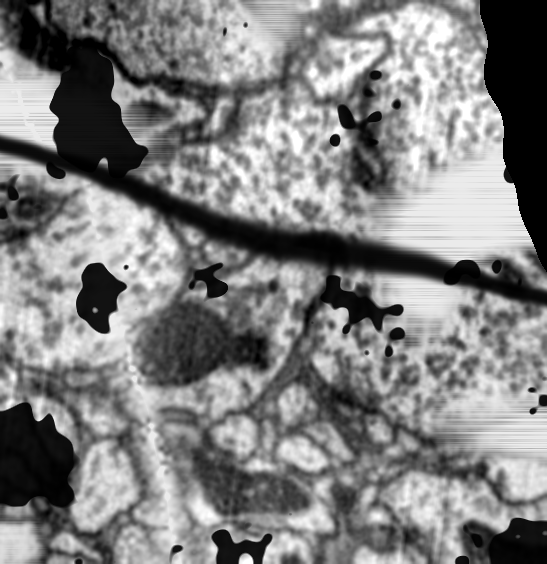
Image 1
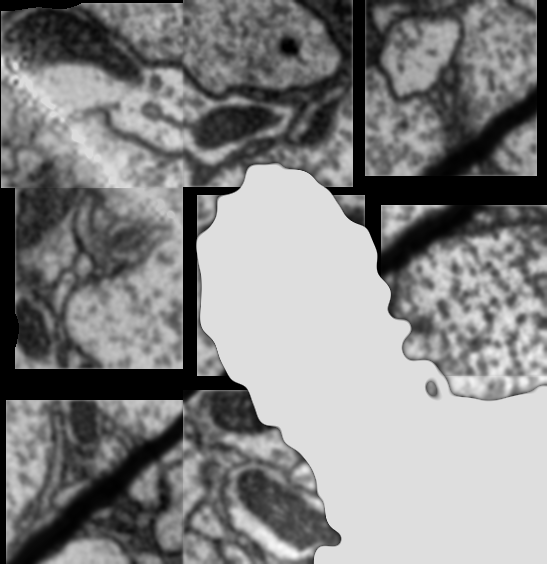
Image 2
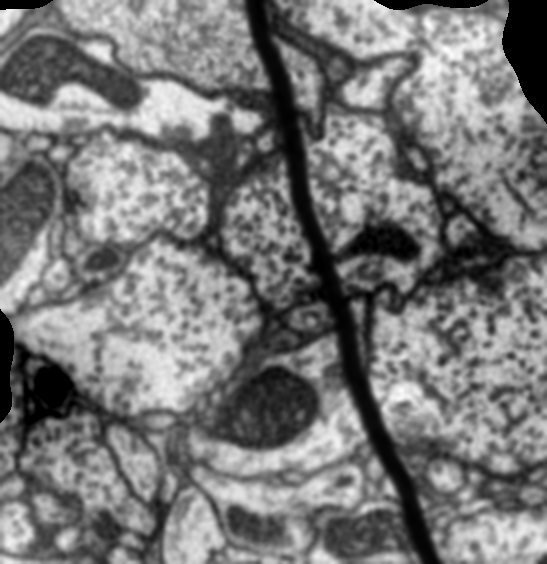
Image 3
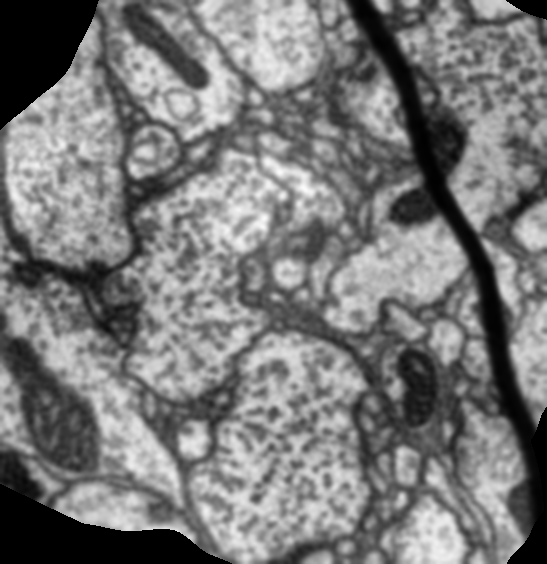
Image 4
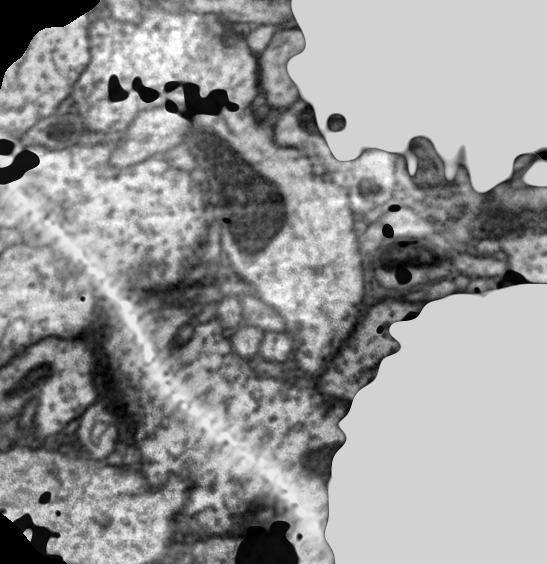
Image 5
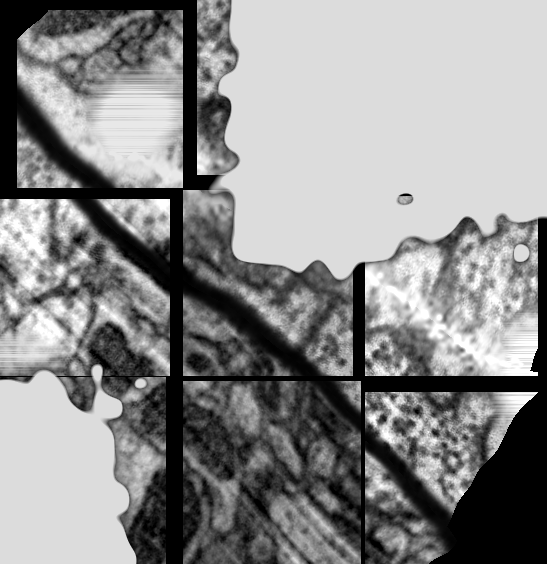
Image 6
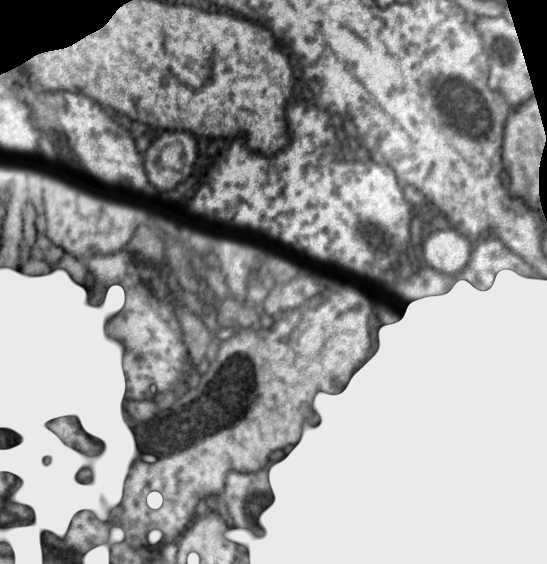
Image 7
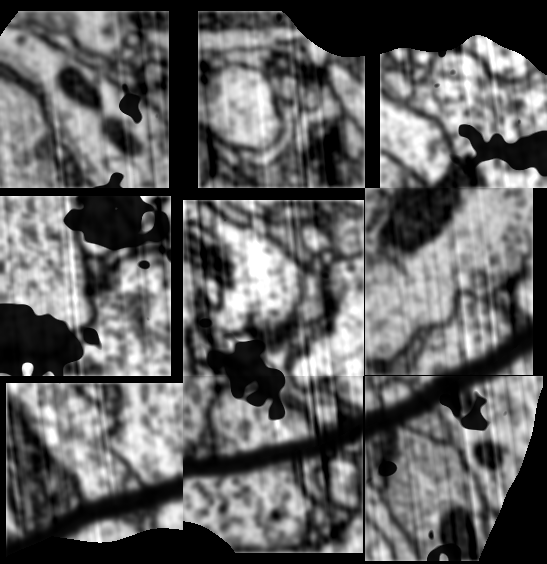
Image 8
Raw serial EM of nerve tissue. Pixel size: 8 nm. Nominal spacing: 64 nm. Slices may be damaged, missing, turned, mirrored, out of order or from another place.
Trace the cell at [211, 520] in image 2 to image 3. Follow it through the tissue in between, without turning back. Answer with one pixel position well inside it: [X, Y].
[235, 557]

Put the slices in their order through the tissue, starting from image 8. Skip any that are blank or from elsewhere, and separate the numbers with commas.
8, 4, 7, 5, 6, 3, 1, 2

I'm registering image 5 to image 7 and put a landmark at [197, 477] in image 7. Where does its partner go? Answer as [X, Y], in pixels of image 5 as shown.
[253, 120]

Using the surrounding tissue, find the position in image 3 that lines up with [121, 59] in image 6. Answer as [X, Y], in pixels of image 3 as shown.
[73, 255]

